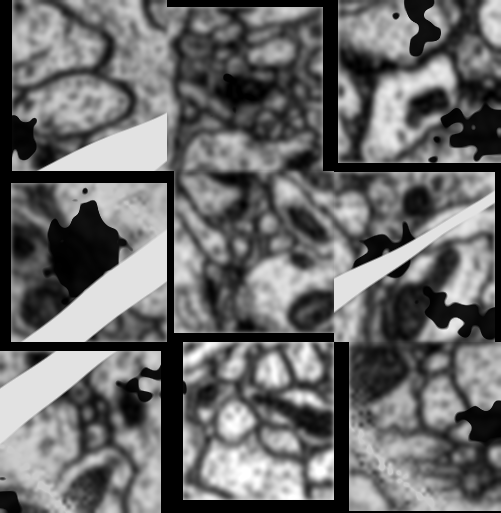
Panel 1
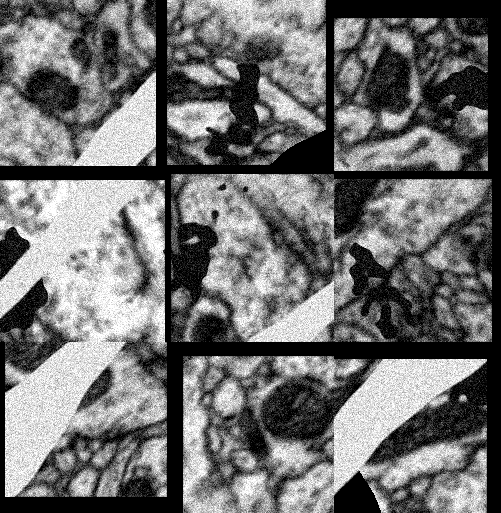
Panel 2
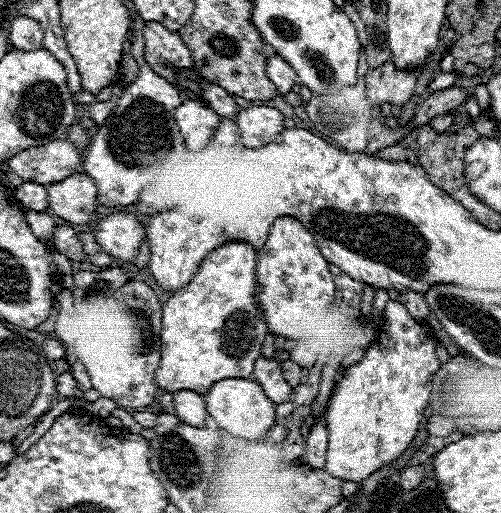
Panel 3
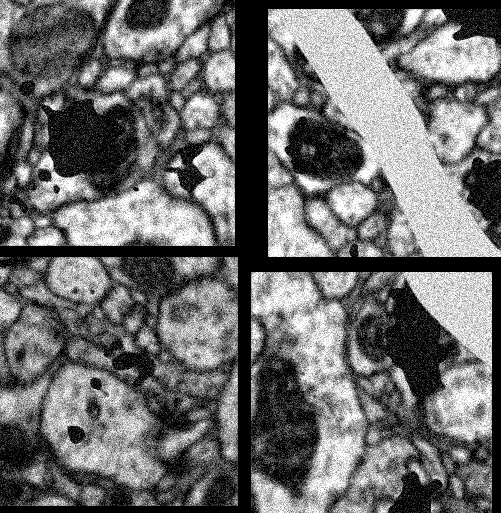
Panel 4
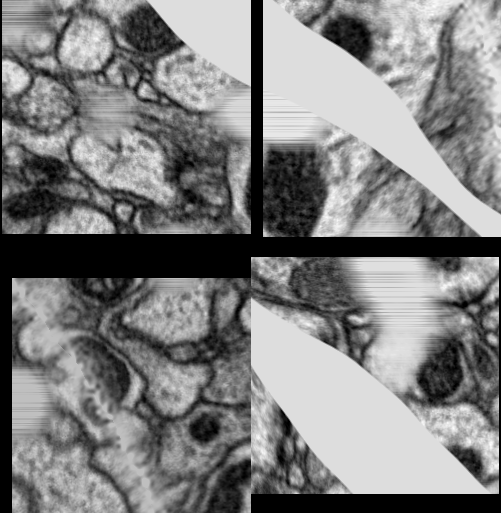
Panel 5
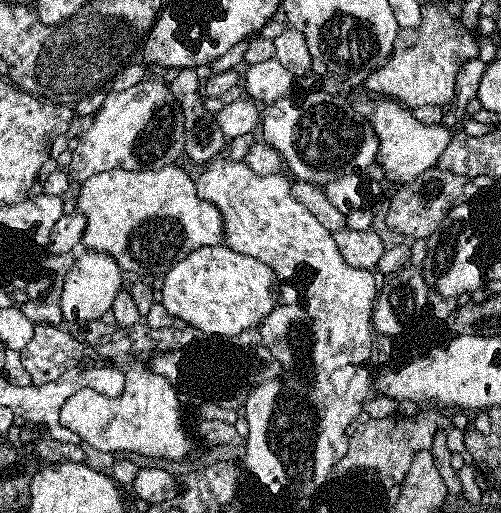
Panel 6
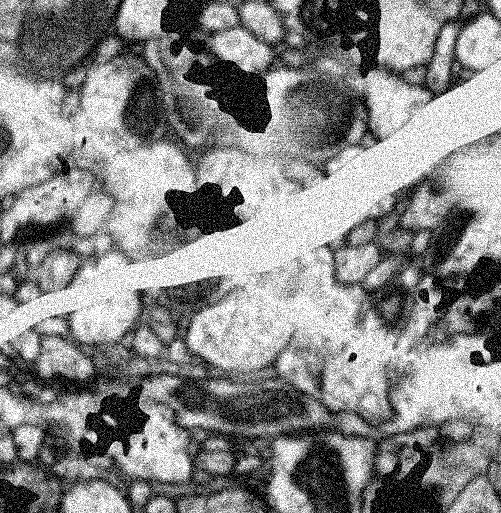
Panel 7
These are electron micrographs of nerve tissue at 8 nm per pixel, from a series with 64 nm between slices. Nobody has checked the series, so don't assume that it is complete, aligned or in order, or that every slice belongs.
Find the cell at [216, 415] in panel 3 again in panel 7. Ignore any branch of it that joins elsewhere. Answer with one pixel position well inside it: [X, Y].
[106, 313]

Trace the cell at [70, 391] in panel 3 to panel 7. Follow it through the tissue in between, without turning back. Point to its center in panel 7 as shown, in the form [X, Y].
[76, 78]

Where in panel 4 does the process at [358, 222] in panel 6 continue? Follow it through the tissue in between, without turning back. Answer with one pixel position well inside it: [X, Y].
[371, 228]

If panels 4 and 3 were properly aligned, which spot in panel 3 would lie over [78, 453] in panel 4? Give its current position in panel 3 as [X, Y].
[396, 437]

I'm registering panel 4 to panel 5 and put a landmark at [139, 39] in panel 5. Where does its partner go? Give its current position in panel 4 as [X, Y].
[135, 273]

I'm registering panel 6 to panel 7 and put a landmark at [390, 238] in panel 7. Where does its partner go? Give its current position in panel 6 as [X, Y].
[388, 233]

